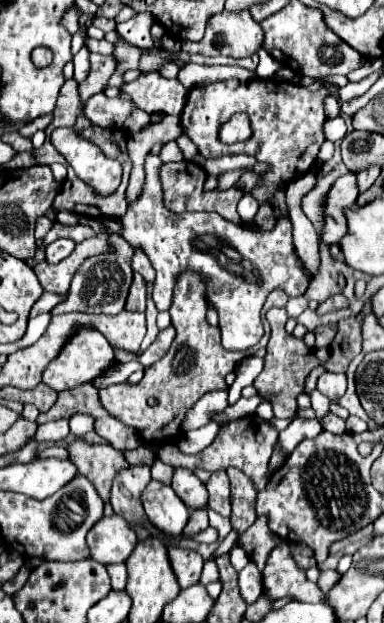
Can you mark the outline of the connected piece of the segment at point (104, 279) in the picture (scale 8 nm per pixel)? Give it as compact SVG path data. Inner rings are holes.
M113 235L113 241L117 241L117 253L111 253L109 257L91 257L89 261L85 261L71 281L67 299L53 309L53 315L71 313L71 311L117 315L123 311L127 293L129 293L129 287L133 281L133 271L131 271L133 247L121 235Z

